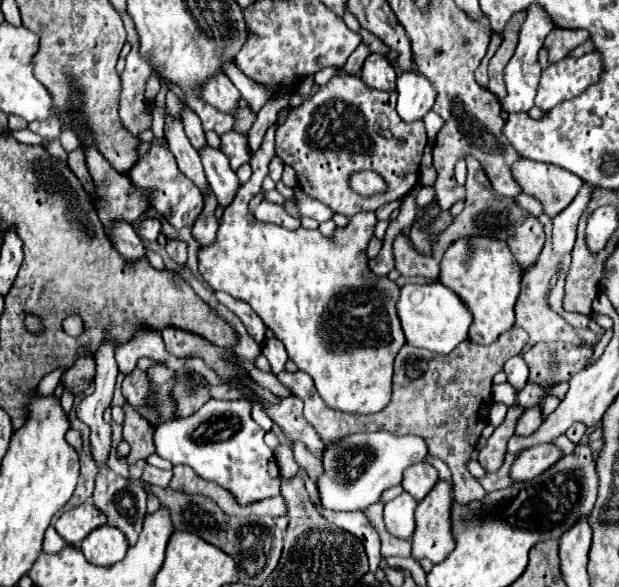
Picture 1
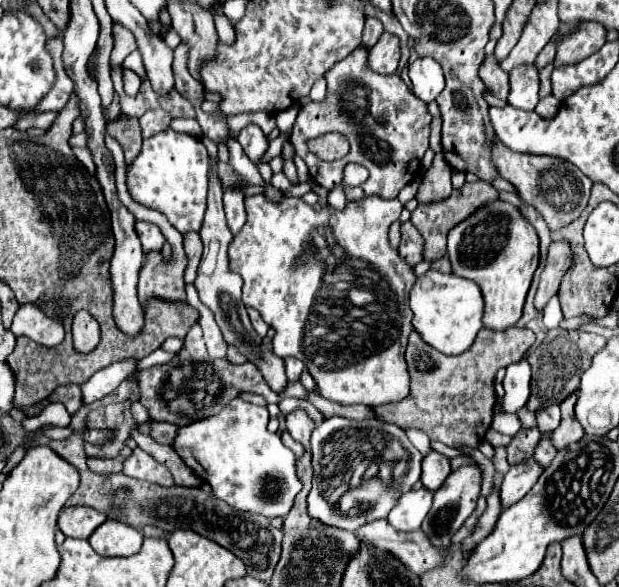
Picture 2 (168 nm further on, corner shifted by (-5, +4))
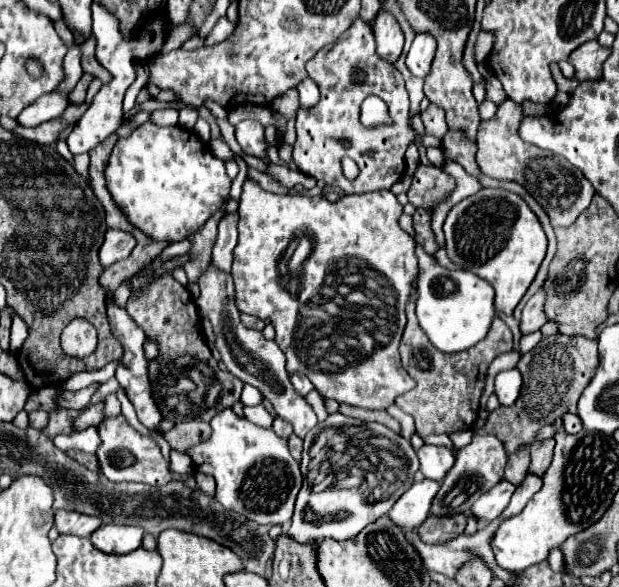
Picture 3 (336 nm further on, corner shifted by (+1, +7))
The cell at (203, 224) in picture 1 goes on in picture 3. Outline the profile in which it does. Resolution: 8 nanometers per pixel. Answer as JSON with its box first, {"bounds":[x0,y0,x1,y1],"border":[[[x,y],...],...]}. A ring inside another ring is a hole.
{"bounds":[195,263,317,437],"border":[[[209,263],[207,271],[199,277],[199,289],[201,295],[195,301],[199,315],[209,319],[215,333],[215,347],[221,353],[221,361],[225,367],[243,383],[249,383],[257,387],[265,399],[269,399],[275,407],[275,413],[293,427],[293,433],[297,437],[305,437],[307,431],[311,431],[317,425],[317,417],[313,409],[305,403],[305,399],[293,389],[289,381],[289,373],[285,369],[285,355],[275,345],[263,345],[263,335],[257,329],[247,329],[241,325],[239,309],[235,305],[235,285],[231,273],[223,273],[221,269],[215,269],[215,265]]]}

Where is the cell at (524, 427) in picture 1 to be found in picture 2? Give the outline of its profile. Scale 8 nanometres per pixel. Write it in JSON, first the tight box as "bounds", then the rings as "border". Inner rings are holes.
{"bounds":[507,428,541,466],"border":[[[521,428],[515,434],[515,438],[511,440],[511,444],[507,446],[507,462],[509,462],[509,466],[521,464],[529,456],[533,456],[533,450],[539,444],[539,440],[541,440],[541,432],[537,428],[533,428],[533,430],[523,430]]]}

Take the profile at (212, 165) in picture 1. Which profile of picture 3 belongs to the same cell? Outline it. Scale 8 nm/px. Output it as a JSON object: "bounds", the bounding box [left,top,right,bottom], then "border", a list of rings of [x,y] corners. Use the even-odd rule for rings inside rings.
{"bounds":[213,211,239,271],"border":[[[233,211],[219,221],[219,235],[213,247],[213,263],[223,271],[231,271],[233,249],[237,245],[237,219],[239,213]]]}

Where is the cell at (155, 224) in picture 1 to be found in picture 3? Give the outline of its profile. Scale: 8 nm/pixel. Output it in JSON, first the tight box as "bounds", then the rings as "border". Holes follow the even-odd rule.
{"bounds":[99,229,137,267],"border":[[[109,229],[105,235],[105,243],[99,251],[99,259],[103,263],[103,267],[109,267],[125,257],[131,255],[131,251],[135,249],[137,239],[133,233],[121,231],[121,229]]]}

